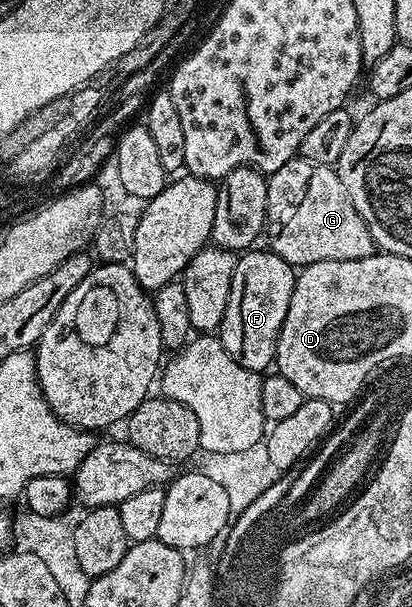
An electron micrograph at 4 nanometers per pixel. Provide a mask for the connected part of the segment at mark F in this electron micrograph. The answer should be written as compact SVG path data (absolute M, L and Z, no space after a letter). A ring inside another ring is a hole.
M250 249L240 256L235 265L235 277L231 277L231 297L227 297L227 313L223 317L219 328L221 344L235 357L243 369L251 369L258 373L265 373L274 366L277 357L277 342L279 333L283 329L283 321L287 317L287 305L291 305L295 268L283 257L279 257L268 249Z

